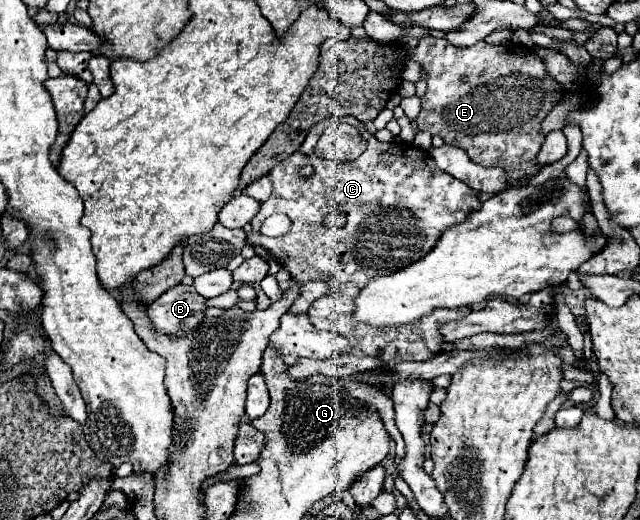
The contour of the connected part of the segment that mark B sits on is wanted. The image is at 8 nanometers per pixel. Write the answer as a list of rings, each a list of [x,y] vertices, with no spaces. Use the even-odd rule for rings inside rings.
[[[177,284],[149,304],[149,318],[159,332],[181,336],[201,324],[205,308],[205,298],[193,286]]]

